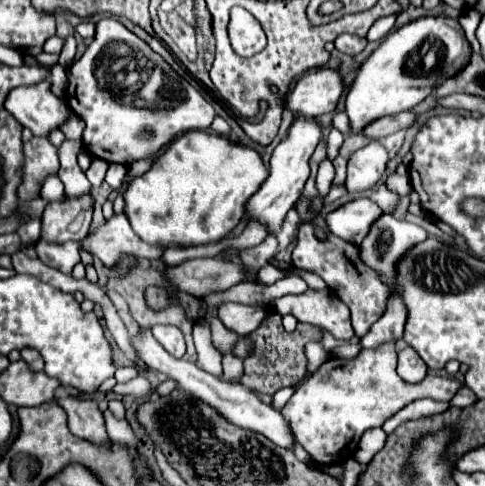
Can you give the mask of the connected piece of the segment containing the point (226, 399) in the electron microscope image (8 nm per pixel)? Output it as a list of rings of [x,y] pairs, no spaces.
[[[146,329],[140,337],[134,337],[134,339],[132,339],[132,345],[136,347],[140,359],[142,359],[148,367],[152,367],[152,369],[156,369],[156,371],[162,371],[162,373],[166,373],[168,377],[172,377],[182,391],[188,391],[188,393],[190,393],[192,397],[196,397],[198,401],[214,407],[228,423],[234,423],[236,427],[242,427],[242,429],[250,429],[250,431],[262,433],[262,435],[266,435],[272,443],[278,443],[280,447],[292,449],[294,437],[292,437],[292,433],[290,433],[290,427],[288,427],[286,421],[282,419],[282,413],[276,411],[272,405],[262,403],[250,389],[246,389],[246,387],[242,387],[242,385],[226,383],[226,381],[210,375],[208,371],[204,371],[204,369],[198,367],[196,363],[188,363],[188,361],[184,361],[184,359],[176,359],[176,357],[172,357],[170,353],[166,355],[166,351],[162,349],[162,345],[152,337],[150,329]]]

